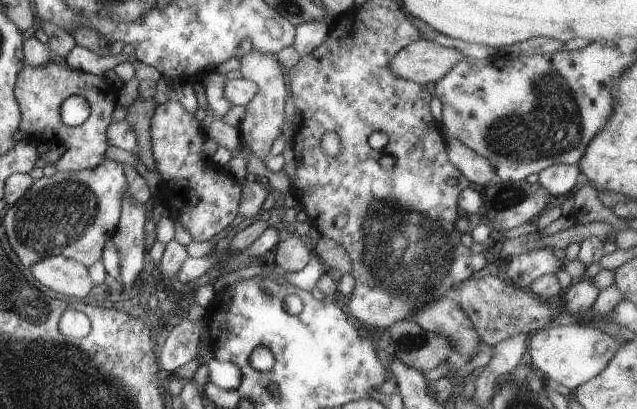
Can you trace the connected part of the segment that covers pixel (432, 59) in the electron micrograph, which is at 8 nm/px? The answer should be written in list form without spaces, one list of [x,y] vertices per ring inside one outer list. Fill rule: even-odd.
[[[419,39],[395,53],[388,66],[400,78],[430,86],[462,57],[461,52],[455,48]]]

